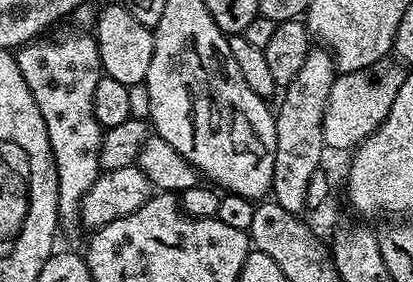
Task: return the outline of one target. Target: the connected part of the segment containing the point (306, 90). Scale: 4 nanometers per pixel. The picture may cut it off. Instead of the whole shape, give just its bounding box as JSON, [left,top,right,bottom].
[271,49,338,216]

